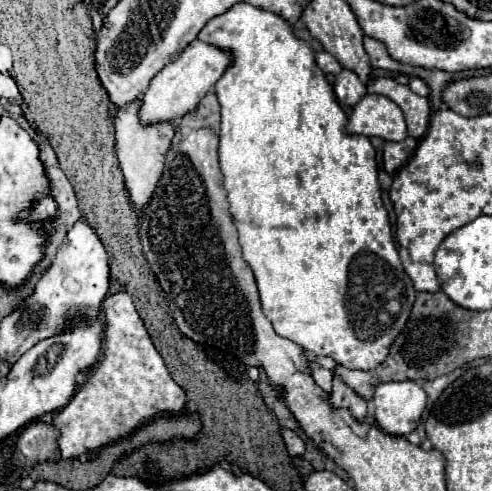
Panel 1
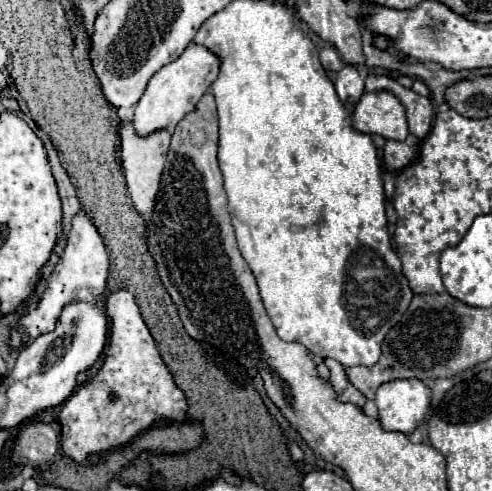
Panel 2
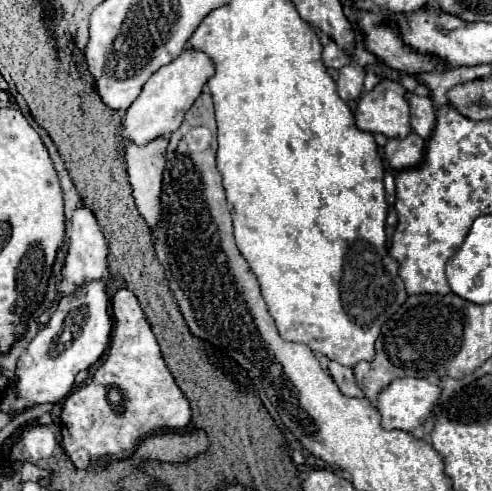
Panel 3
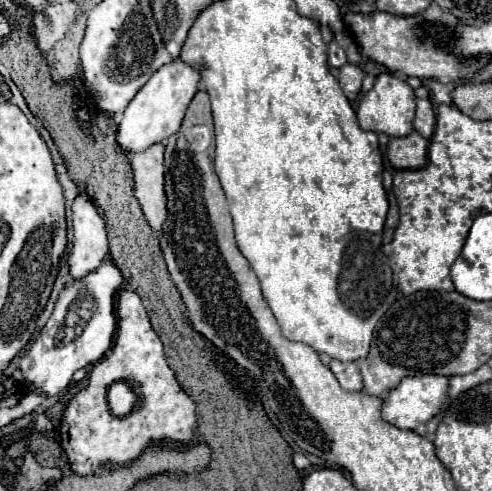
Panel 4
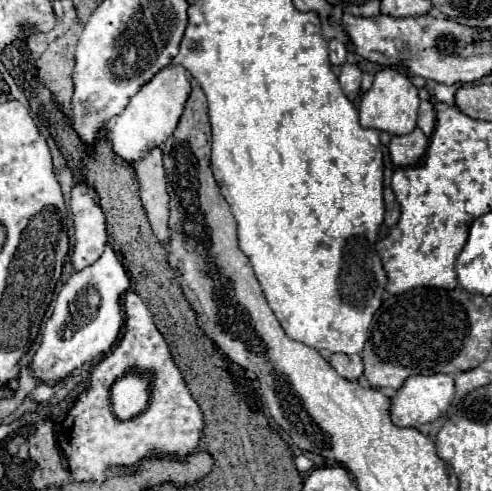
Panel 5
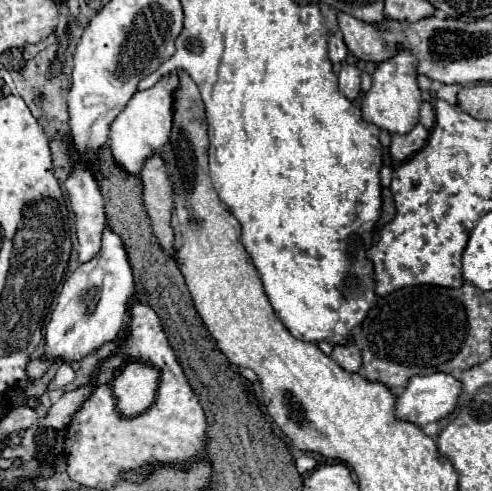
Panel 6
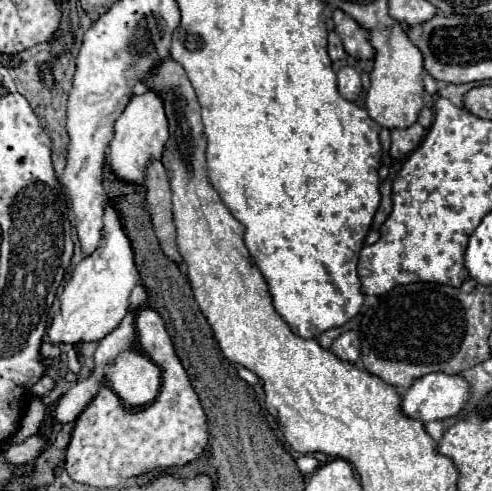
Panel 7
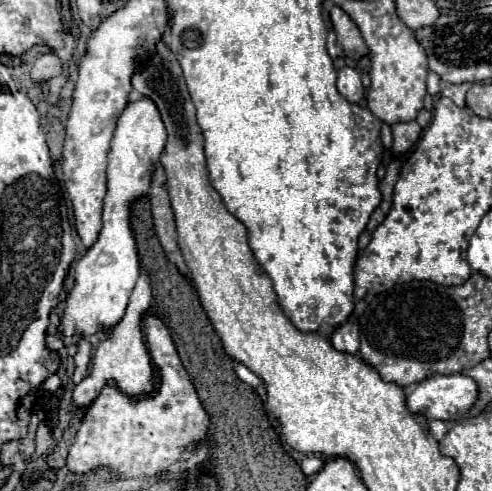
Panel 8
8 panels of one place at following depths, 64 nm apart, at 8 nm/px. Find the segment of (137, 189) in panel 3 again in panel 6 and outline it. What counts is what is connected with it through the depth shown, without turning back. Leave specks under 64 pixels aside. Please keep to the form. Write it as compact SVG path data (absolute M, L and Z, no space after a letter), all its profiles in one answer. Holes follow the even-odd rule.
M152 156L146 160L140 180L144 184L144 206L148 210L148 216L152 220L154 234L160 242L160 246L174 256L174 232L170 226L172 216L172 186L164 168L164 162L160 156Z

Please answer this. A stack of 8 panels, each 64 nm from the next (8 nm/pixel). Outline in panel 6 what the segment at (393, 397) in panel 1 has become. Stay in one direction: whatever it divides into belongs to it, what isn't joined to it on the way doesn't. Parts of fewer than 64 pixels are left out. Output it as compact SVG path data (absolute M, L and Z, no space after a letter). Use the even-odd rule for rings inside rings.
M436 372L428 376L414 376L406 390L398 396L396 418L416 426L438 422L456 410L460 392L462 382L452 374Z

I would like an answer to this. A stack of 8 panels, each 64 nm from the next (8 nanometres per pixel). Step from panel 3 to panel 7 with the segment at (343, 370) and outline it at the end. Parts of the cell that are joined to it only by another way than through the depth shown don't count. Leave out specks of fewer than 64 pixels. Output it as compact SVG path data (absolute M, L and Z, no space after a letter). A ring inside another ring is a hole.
M348 330L344 334L340 334L330 348L338 358L348 360L348 362L356 362L360 356L360 340L358 334L354 330Z

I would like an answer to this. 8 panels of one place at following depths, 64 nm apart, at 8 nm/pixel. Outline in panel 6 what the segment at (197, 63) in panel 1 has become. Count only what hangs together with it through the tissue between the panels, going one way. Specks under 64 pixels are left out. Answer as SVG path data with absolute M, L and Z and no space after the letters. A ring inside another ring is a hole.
M176 72L164 76L156 86L144 92L136 92L126 108L118 114L118 118L110 126L110 150L116 160L124 168L124 172L138 176L144 160L162 150L162 146L170 138L172 130L172 92L178 86Z

